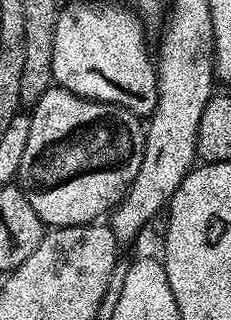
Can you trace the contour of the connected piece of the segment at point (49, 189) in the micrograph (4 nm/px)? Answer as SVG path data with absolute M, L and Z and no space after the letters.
M57 84L46 90L44 96L40 96L40 100L34 103L29 111L29 115L28 145L24 148L24 160L20 160L16 182L17 185L21 186L24 196L28 196L28 204L32 204L32 208L36 211L36 216L40 216L40 220L47 227L57 228L60 226L79 226L85 222L93 222L109 215L114 207L126 197L130 190L130 185L136 180L136 172L140 172L142 167L144 148L146 147L146 126L143 119L139 115L133 114L128 108L117 106L116 104L108 104L107 102L97 102L91 98L81 98Z

